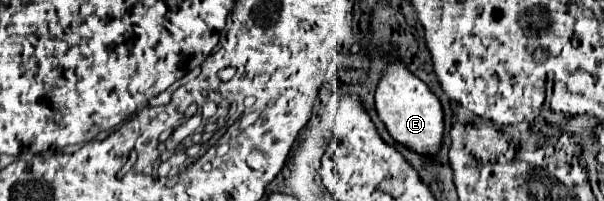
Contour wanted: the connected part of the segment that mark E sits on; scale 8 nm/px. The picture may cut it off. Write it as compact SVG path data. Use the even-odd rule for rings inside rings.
M398 59L388 61L388 69L376 91L376 113L386 125L390 137L422 157L436 157L444 137L444 113L438 97L414 77Z

